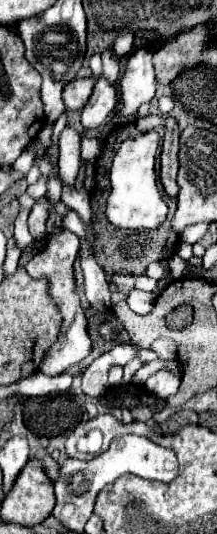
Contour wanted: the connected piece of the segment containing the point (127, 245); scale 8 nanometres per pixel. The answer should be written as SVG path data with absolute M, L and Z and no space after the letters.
M134 123L130 125L122 125L122 127L116 127L110 137L106 139L106 149L102 153L102 157L96 161L96 189L92 191L92 227L94 227L94 233L96 233L96 243L94 243L94 249L96 249L96 263L112 277L114 273L142 273L146 269L148 263L152 261L158 261L158 259L170 259L176 251L178 251L178 235L172 231L172 217L176 213L176 203L168 203L170 205L170 211L168 211L168 217L164 221L164 225L160 229L154 229L154 231L130 231L130 229L120 229L120 227L114 227L108 217L106 217L106 199L110 195L110 179L108 179L108 171L110 171L110 165L112 165L112 159L114 159L114 153L118 151L120 143L128 137L136 137L140 131L136 129Z

